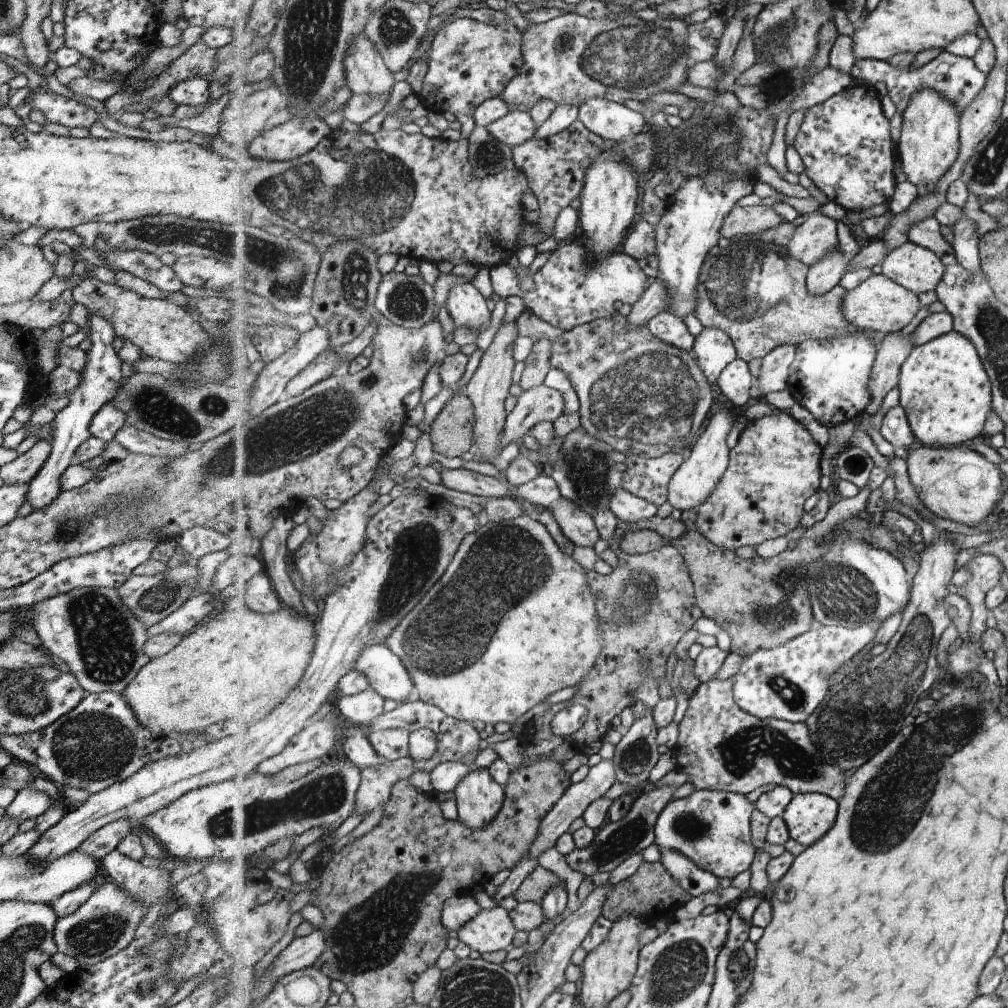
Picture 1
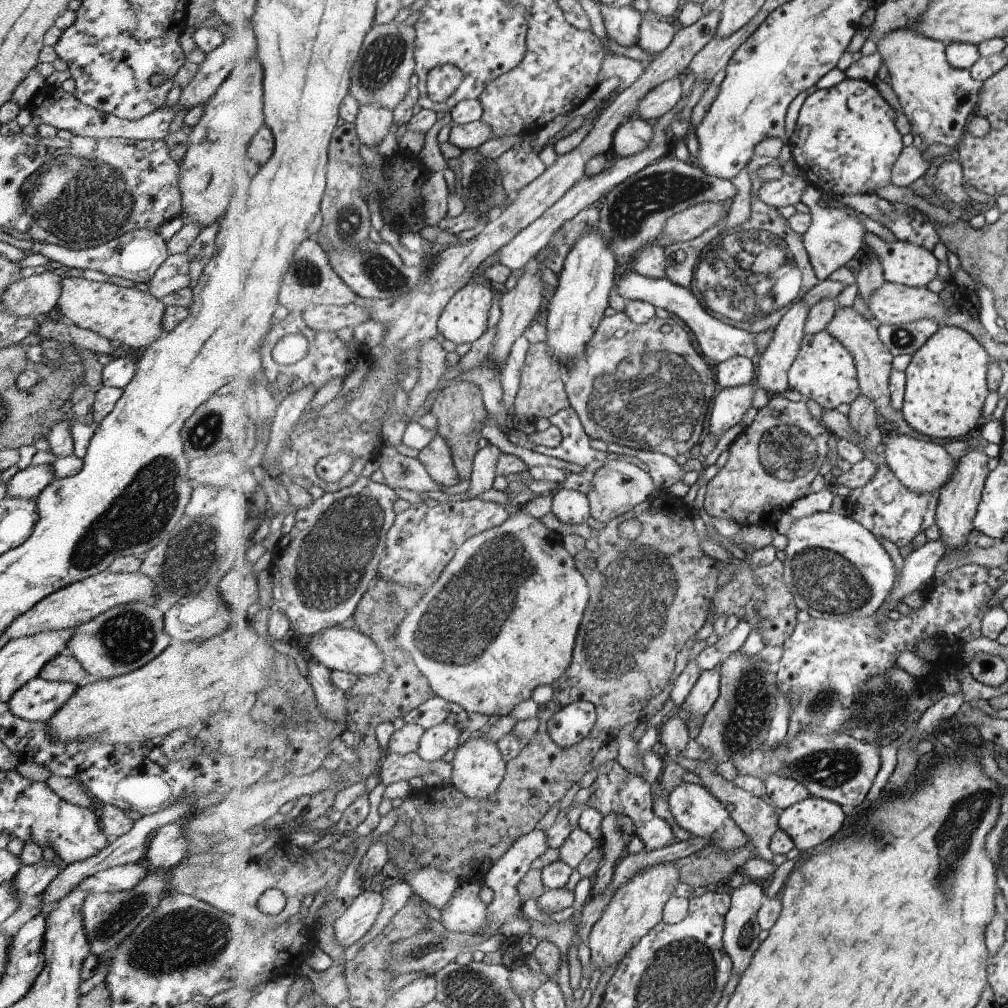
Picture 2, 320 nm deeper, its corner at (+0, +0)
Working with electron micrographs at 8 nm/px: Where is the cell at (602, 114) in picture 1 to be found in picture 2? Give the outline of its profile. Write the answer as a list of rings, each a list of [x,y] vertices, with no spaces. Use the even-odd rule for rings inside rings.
[[[633,116],[616,130],[612,149],[619,158],[630,157],[643,152],[653,139],[653,123],[639,116]]]

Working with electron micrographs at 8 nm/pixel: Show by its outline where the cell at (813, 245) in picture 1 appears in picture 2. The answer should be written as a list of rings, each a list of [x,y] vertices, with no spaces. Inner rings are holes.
[[[808,184],[807,188],[803,190],[801,203],[808,206],[812,223],[803,236],[805,248],[820,282],[827,280],[841,266],[849,264],[861,252],[861,248],[864,249],[863,242],[865,242],[867,228],[863,224],[863,213],[848,206],[840,208],[821,206],[817,203],[819,200],[821,200],[821,191]]]

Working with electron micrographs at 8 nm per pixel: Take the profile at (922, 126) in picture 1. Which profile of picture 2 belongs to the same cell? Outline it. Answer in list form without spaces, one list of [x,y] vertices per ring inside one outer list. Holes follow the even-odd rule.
[[[911,27],[897,29],[889,33],[877,46],[877,51],[883,57],[884,64],[890,72],[890,84],[898,96],[902,111],[911,124],[911,134],[919,136],[928,145],[944,144],[945,146],[960,146],[966,133],[971,114],[978,108],[979,95],[984,82],[977,80],[970,69],[955,68],[946,55],[946,44],[935,41],[928,36],[919,34]]]

